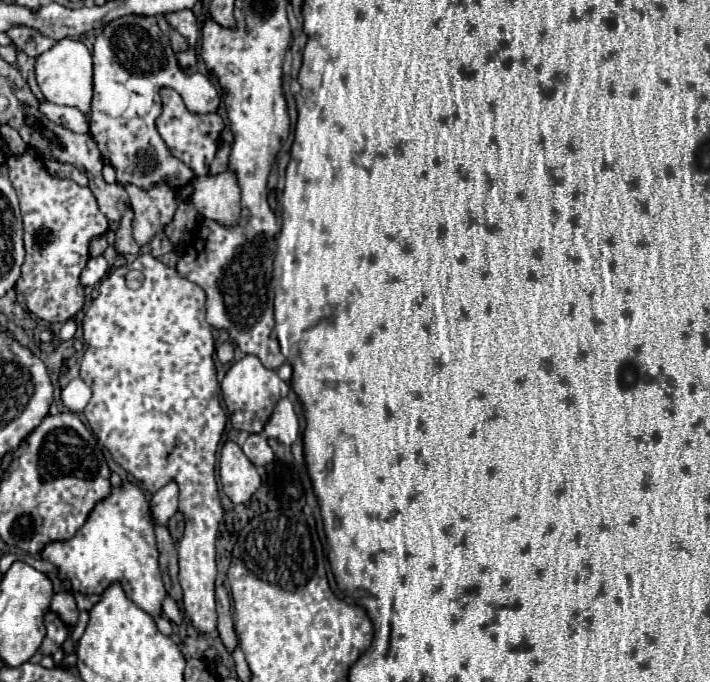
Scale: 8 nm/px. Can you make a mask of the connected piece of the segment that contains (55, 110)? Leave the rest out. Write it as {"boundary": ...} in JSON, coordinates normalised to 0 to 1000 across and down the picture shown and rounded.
{"boundary":[[[55,150],[55,161],[77,182],[106,194],[106,196],[123,196],[125,194],[125,182],[120,176],[120,170],[108,161],[108,158],[100,158],[100,155],[80,155],[75,150]]]}

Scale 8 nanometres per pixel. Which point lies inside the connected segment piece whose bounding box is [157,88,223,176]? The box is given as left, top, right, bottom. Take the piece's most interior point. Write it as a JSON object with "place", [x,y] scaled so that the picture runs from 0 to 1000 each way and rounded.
{"place":[269,201]}

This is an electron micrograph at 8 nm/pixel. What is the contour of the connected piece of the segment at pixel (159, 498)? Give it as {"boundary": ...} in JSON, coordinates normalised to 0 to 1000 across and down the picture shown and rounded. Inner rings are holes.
{"boundary":[[[244,704],[215,724],[213,748],[215,748],[215,762],[221,768],[235,768],[235,762],[249,751],[249,727],[252,727],[252,718]]]}

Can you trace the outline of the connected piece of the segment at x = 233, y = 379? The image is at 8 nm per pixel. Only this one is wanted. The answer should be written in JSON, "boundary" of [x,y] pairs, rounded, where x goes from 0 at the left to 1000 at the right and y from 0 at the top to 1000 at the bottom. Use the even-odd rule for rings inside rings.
{"boundary":[[[342,522],[320,543],[317,554],[311,557],[311,575],[314,575],[314,589],[325,607],[328,628],[362,636],[370,630],[376,610],[382,610],[382,592],[387,592],[393,581],[404,581],[407,563],[399,560],[387,543],[373,540],[362,522]]]}

